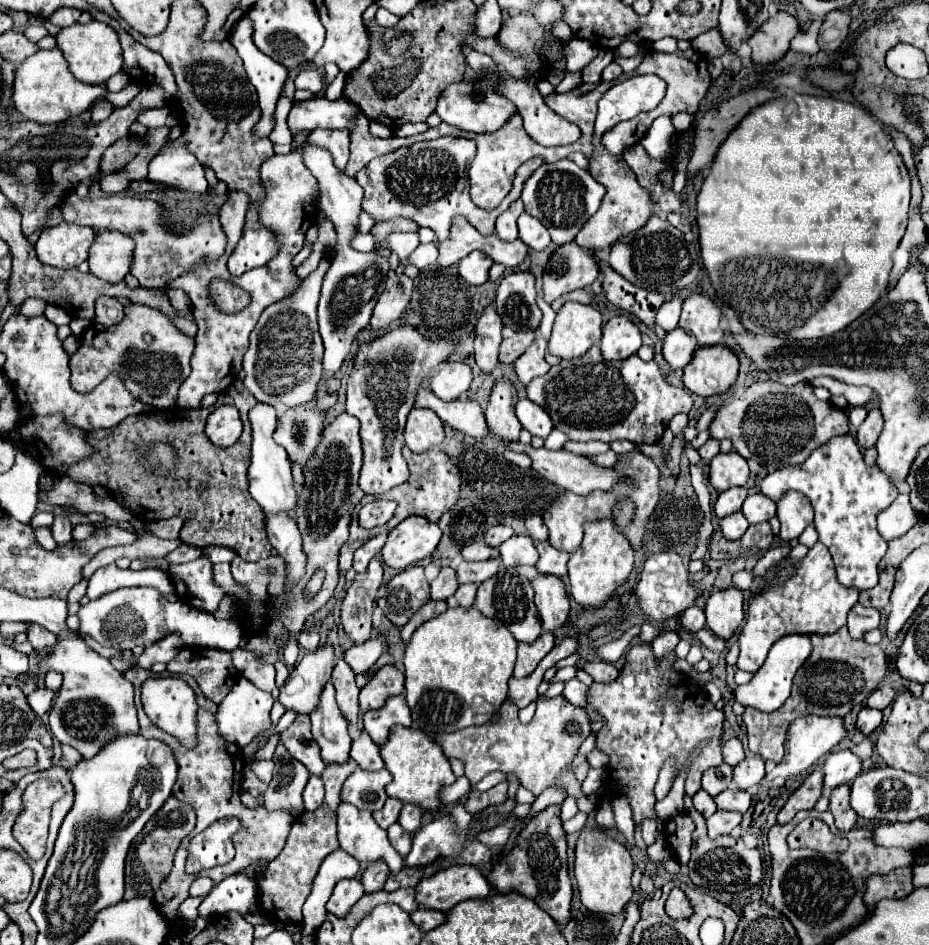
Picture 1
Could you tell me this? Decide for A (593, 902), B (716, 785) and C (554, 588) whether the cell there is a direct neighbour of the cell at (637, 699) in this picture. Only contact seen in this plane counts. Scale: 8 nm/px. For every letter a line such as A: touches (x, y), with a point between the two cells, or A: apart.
A: touches (605, 829)
B: touches (705, 771)
C: apart

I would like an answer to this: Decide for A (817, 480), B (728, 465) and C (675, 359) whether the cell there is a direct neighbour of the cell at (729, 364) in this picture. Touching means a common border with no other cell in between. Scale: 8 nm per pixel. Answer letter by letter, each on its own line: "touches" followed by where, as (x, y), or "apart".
A: apart
B: apart
C: touches (690, 358)

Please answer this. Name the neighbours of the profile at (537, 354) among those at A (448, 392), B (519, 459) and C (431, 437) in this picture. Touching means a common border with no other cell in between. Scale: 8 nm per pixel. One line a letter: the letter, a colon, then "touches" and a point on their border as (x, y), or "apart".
A: apart
B: apart
C: apart

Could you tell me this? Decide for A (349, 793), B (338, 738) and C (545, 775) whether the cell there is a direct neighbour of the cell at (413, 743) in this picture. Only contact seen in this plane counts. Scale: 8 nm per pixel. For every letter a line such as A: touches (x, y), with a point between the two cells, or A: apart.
A: touches (389, 781)
B: apart
C: touches (442, 748)

